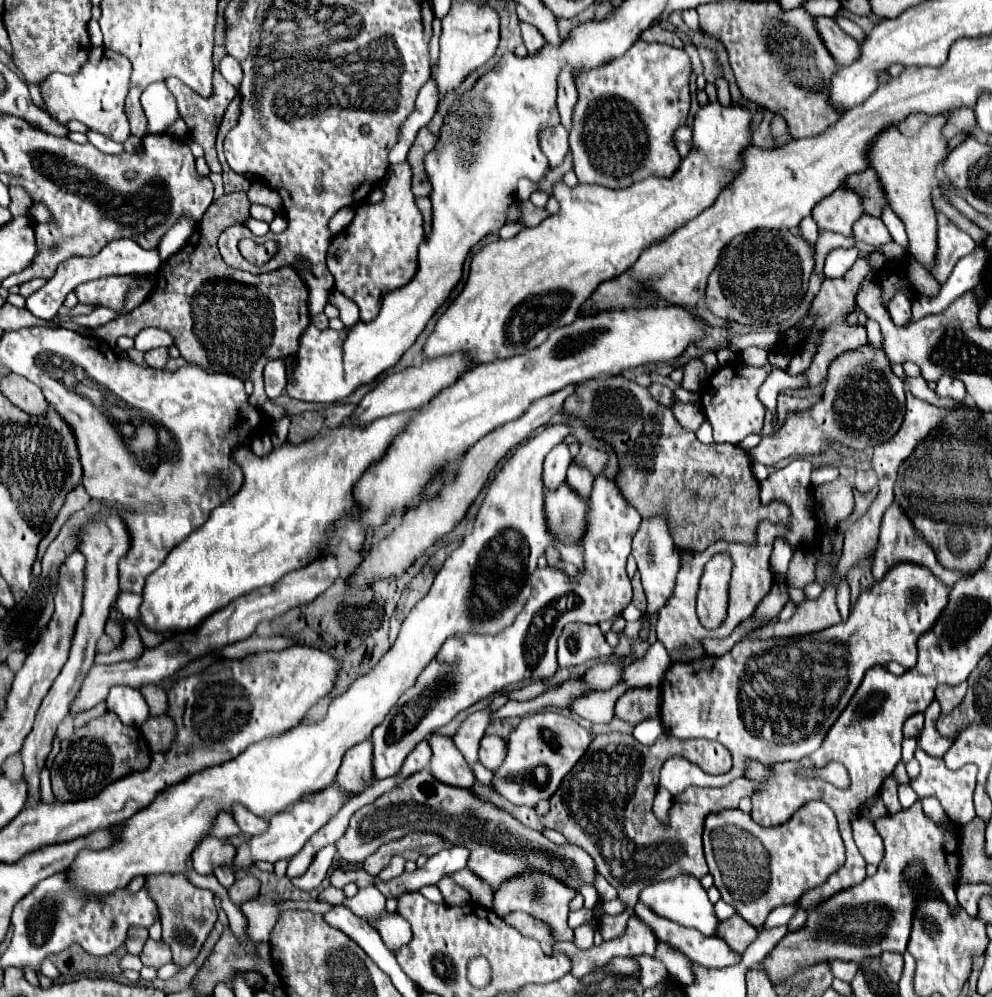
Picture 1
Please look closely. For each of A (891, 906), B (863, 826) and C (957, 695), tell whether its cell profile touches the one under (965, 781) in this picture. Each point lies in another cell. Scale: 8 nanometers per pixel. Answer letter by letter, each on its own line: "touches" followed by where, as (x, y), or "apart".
A: touches (954, 822)
B: apart
C: apart

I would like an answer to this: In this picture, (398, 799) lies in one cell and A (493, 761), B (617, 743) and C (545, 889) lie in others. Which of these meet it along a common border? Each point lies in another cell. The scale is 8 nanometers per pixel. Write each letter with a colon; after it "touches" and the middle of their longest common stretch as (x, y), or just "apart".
A: apart
B: touches (512, 814)
C: touches (538, 873)

